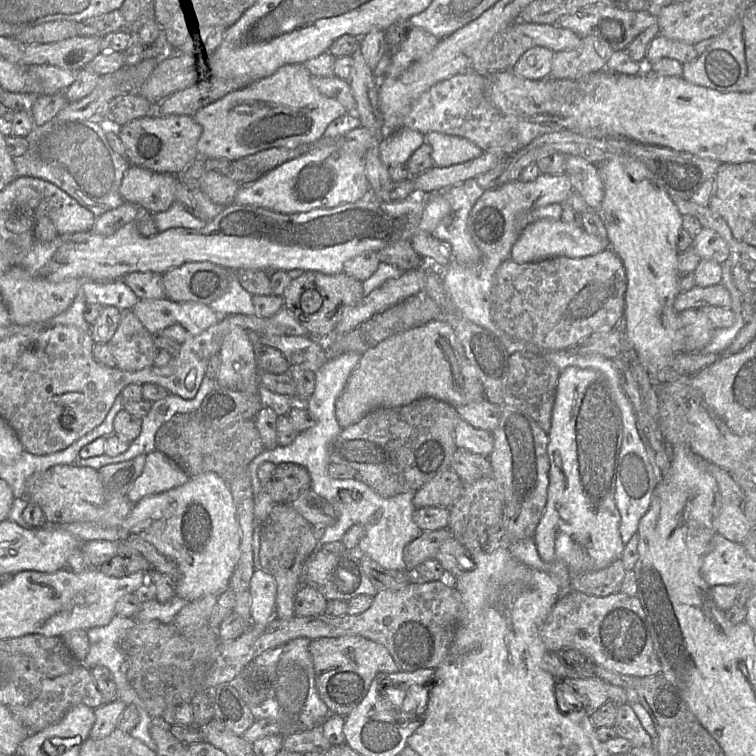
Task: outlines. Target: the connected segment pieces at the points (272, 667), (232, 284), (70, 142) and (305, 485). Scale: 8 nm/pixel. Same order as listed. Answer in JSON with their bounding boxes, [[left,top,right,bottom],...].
[[249,637,334,737],[208,270,254,319],[15,120,131,217],[262,463,311,504]]

